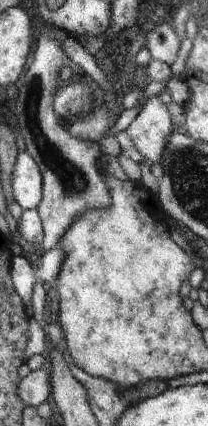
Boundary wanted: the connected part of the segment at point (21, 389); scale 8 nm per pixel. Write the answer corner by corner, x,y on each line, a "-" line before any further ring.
45,365
41,369
31,371
27,377
20,379
17,385
17,397
23,401
25,407
35,407
43,404
51,395
51,381

